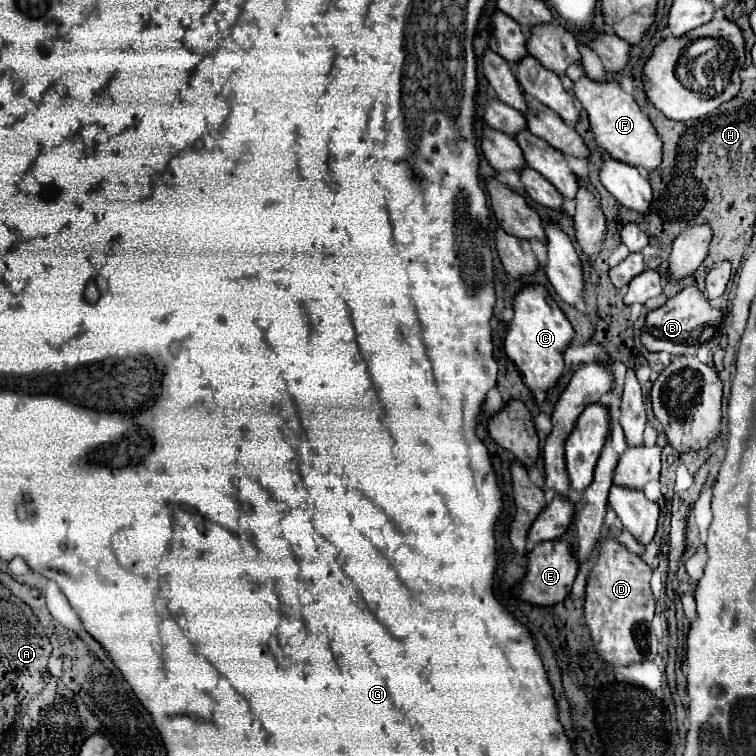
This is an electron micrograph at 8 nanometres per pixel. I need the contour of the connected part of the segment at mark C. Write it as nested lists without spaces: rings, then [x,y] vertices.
[[[529,287],[523,289],[513,301],[515,317],[509,323],[509,331],[505,337],[505,353],[519,367],[523,383],[531,391],[549,391],[557,387],[559,379],[565,373],[563,353],[571,345],[573,327],[569,319],[563,315],[559,305],[549,299],[545,287]]]

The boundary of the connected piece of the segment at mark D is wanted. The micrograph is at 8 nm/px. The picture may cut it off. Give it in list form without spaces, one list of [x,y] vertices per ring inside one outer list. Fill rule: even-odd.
[[[603,541],[595,567],[587,577],[587,595],[585,595],[585,625],[591,633],[593,647],[603,663],[625,667],[631,663],[653,661],[659,655],[659,639],[651,629],[651,619],[655,613],[655,597],[651,591],[651,575],[653,569],[635,553],[627,551],[623,545],[615,541]]]

